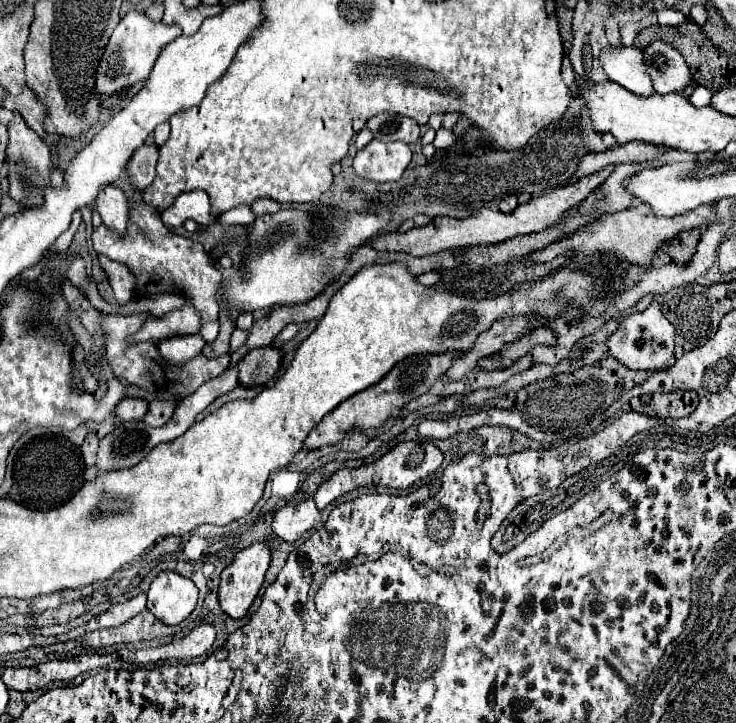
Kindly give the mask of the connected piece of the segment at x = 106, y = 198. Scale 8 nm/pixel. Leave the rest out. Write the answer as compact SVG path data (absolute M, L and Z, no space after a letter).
M106 186L100 190L100 196L96 200L96 210L100 212L106 228L114 230L120 238L126 236L130 220L130 202L118 186Z

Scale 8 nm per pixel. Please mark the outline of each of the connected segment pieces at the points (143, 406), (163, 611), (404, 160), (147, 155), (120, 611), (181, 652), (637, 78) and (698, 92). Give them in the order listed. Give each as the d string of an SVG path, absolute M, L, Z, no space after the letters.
M124 398L118 406L116 406L116 416L124 422L130 420L142 420L148 412L148 402L140 400L140 398Z
M158 574L148 590L148 610L164 624L174 626L186 620L196 608L198 588L192 580L176 574Z
M372 140L356 152L354 172L370 182L396 182L410 164L412 152L404 142Z
M142 146L134 152L132 160L128 162L126 167L126 174L136 190L144 192L152 184L154 174L156 174L156 160L158 160L156 146Z
M138 594L132 600L126 600L122 604L116 604L112 608L108 608L104 614L96 616L92 622L86 624L86 632L88 630L100 630L100 628L114 628L124 624L126 620L130 620L132 616L140 614L146 608L146 594Z
M200 624L182 640L170 642L154 650L140 650L134 654L136 664L148 664L158 660L192 660L204 656L214 644L214 628L210 624Z
M604 48L600 52L600 66L610 82L624 86L638 96L654 94L652 80L646 74L642 54L636 48Z
M696 86L696 90L694 90L694 94L690 96L690 102L694 104L694 106L710 106L710 102L712 102L712 90L710 88L704 88L704 86Z

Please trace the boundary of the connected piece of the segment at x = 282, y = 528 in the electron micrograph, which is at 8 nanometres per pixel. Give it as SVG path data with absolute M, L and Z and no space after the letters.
M304 500L298 506L284 506L274 514L272 530L278 538L286 542L300 540L306 532L316 530L320 526L320 510L314 500Z

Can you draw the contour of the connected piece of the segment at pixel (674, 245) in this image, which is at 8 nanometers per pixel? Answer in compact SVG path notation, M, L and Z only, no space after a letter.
M690 230L690 232L680 232L676 236L674 242L670 242L666 248L666 254L670 256L670 260L678 266L684 266L692 260L692 256L696 254L696 246L700 240L700 230Z

